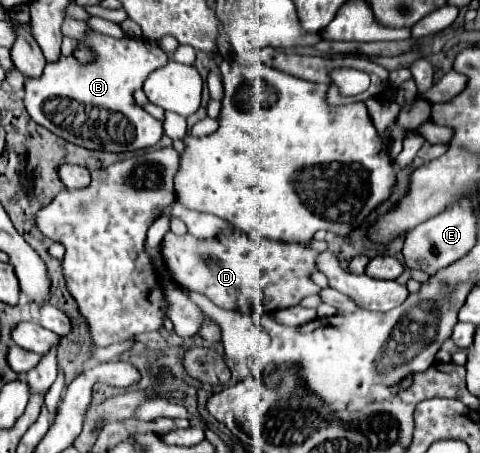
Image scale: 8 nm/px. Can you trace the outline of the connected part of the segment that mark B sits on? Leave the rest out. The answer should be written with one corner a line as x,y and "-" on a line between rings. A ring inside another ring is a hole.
89,30
83,40
79,42
87,50
93,52
91,62
83,64
71,56
59,54
59,62
47,62
43,74
39,78
25,78
25,88
23,88
23,102
29,112
29,116
51,130
53,134
65,138
71,144
89,148
89,150
107,150
107,152
131,152
131,150
141,150
147,146
155,146
161,136
163,136
163,122
155,120
151,114
147,114
135,100
133,100
133,90
141,88
145,78
167,64
167,54
147,38
111,38
99,32
-
103,130
103,140
97,136
97,132

